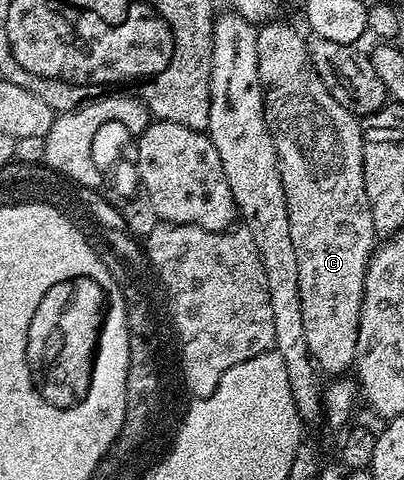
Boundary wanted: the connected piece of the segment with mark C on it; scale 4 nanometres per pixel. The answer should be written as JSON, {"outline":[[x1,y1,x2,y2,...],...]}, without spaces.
{"outline":[[277,21,258,27,259,82,264,89,265,120,279,157,289,208,289,233,293,235,293,248,297,248,297,268,301,268,301,320,305,320,305,340,315,365,324,375,343,376,355,365,365,272,377,245,371,201,365,192,363,127,360,119,342,107,322,83,310,62,304,36]]}

